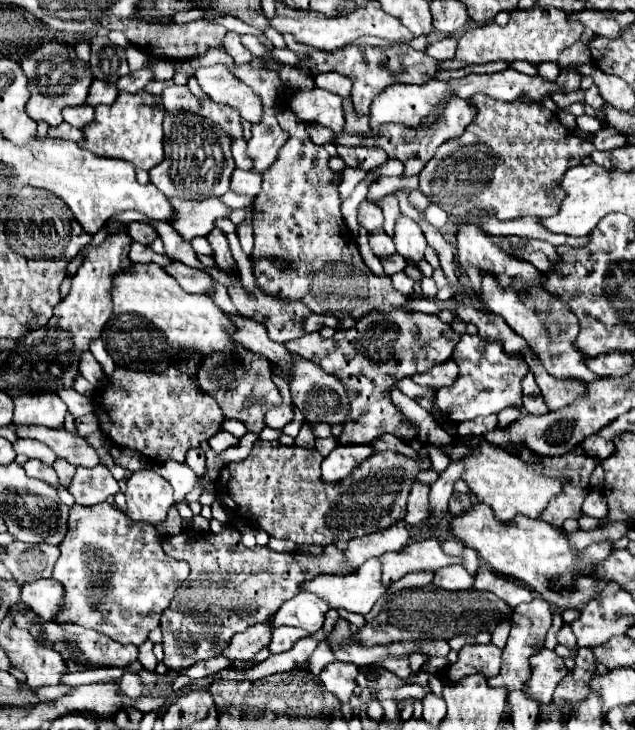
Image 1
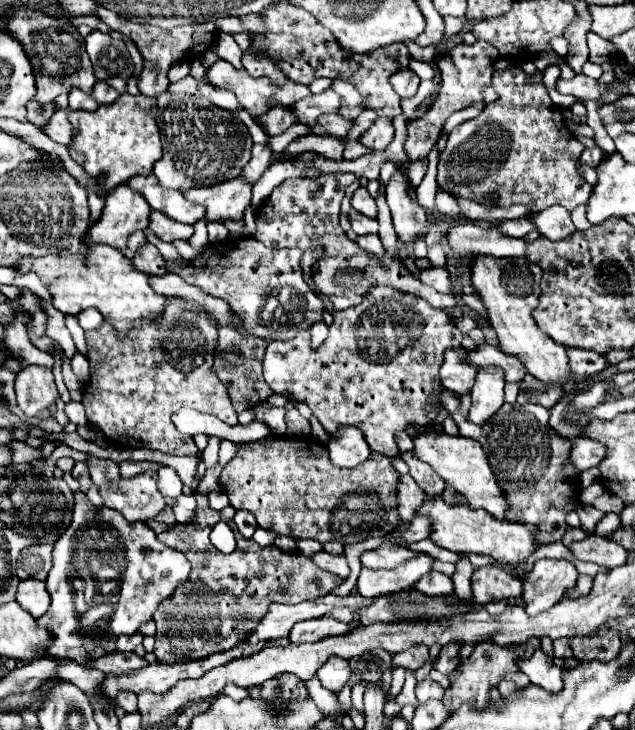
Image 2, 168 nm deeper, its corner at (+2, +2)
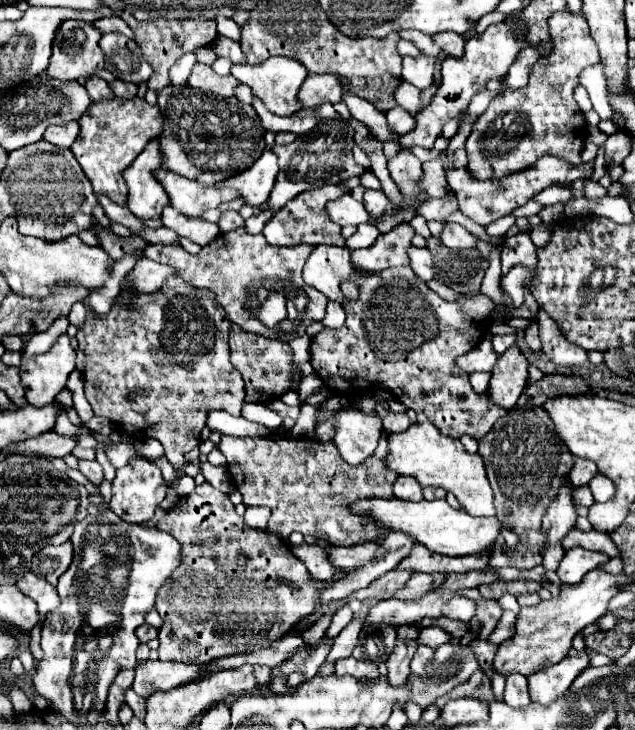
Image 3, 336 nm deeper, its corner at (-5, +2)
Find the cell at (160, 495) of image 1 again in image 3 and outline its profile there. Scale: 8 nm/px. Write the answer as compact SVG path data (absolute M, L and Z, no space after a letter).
M131 458L125 468L117 470L117 476L113 480L113 496L111 496L109 508L125 522L143 524L153 518L155 508L165 498L165 492L167 492L167 484L165 484L159 468L153 462L149 462L147 458Z

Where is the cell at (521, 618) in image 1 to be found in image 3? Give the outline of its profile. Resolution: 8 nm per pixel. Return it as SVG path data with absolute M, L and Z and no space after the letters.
M571 548L565 552L565 558L559 564L559 578L561 582L571 582L571 584L579 584L579 580L589 572L595 570L603 564L607 564L611 558L603 552L591 552L585 548Z

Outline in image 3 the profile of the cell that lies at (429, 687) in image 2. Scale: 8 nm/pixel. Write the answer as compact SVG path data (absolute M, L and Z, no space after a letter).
M419 646L415 656L413 656L413 660L411 660L411 670L423 674L423 668L431 660L431 656L433 656L433 650L429 646Z

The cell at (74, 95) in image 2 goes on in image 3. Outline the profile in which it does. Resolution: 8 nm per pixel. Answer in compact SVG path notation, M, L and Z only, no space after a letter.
M91 76L85 86L87 86L87 92L89 92L89 96L91 96L93 102L115 96L113 90L111 90L111 86L109 86L109 82L105 82L105 80L99 78L99 76Z

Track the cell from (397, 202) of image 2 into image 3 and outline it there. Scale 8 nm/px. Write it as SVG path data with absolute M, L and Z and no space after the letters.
M401 148L397 152L397 156L389 160L389 172L403 196L421 198L425 194L419 186L419 182L423 178L421 162L415 158L415 154L409 152L409 148Z

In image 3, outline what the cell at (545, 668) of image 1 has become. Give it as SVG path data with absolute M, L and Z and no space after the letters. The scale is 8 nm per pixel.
M577 652L575 656L565 656L561 662L547 666L529 676L529 696L537 704L551 704L557 700L573 680L589 666L589 656L585 652Z

